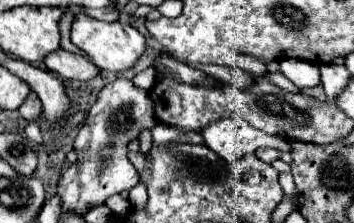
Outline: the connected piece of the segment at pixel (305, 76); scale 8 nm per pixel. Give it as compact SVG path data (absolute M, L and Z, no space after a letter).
M283 59L281 73L293 81L297 87L317 87L321 83L321 73L315 63L301 61L301 59Z

